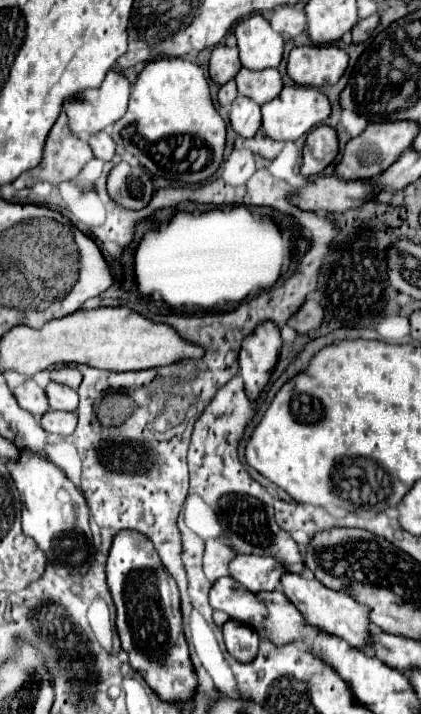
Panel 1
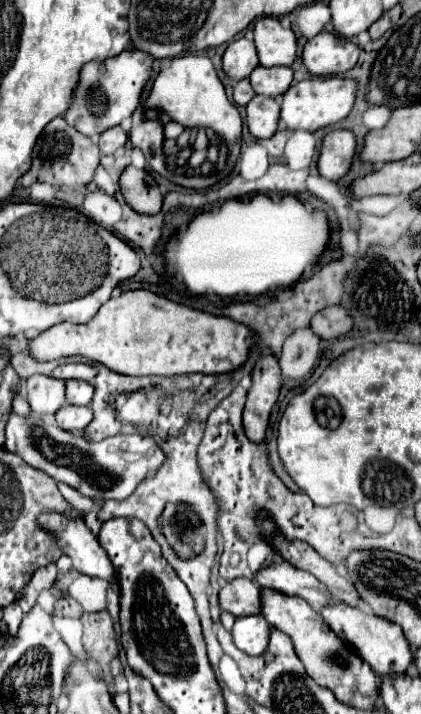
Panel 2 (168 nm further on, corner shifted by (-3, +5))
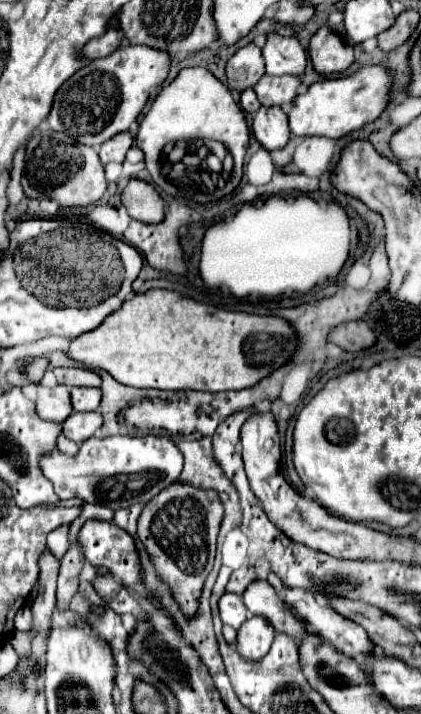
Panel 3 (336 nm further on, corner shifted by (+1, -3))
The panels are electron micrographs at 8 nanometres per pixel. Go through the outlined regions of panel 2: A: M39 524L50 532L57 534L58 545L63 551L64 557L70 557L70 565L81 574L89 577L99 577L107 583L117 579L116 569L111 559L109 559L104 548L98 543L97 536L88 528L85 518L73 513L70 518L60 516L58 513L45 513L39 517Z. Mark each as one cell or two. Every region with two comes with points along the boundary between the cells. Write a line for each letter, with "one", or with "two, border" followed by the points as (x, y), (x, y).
A: one

